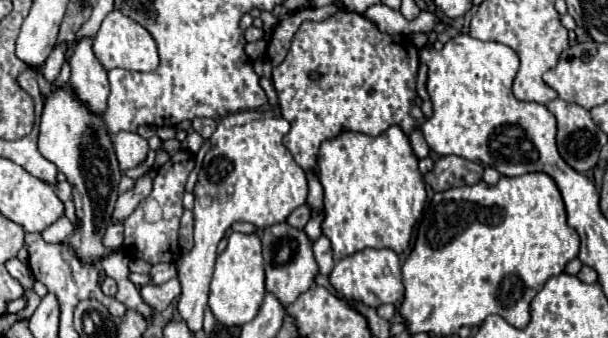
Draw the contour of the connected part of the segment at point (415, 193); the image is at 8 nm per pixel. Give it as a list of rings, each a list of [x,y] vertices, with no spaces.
[[[391,125],[377,137],[341,131],[319,147],[319,181],[325,189],[323,235],[333,243],[335,259],[343,259],[367,247],[389,247],[395,253],[407,249],[413,225],[419,219],[427,191],[417,169],[409,137],[399,125]]]

